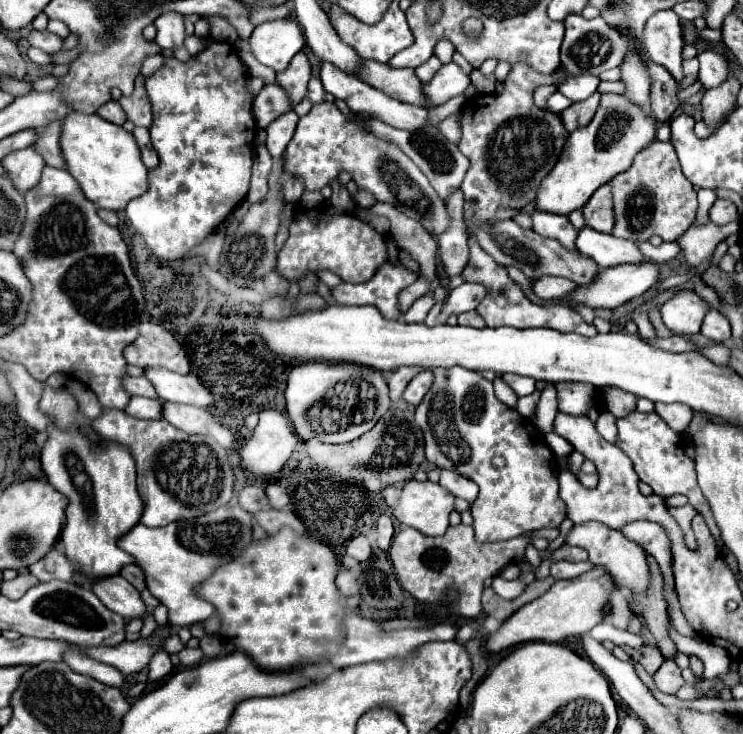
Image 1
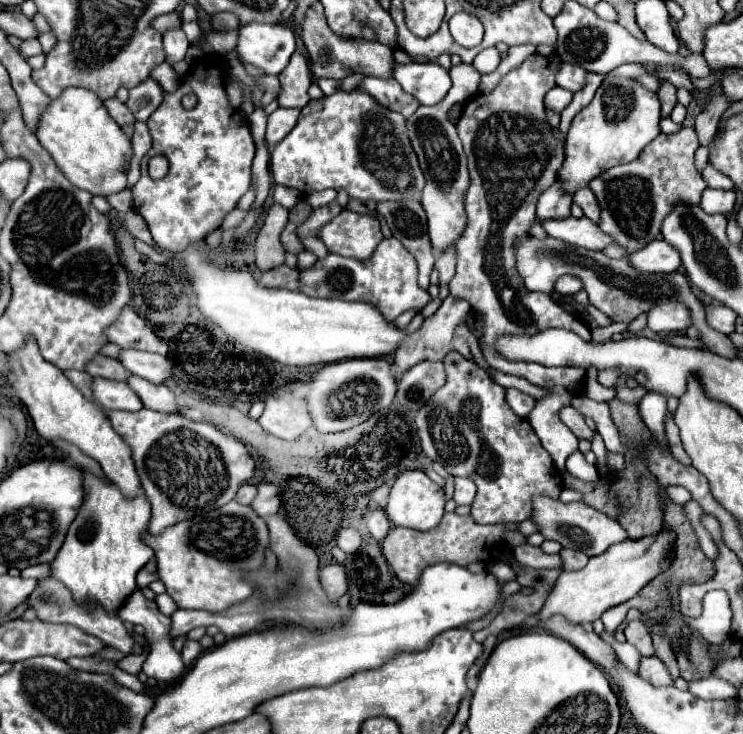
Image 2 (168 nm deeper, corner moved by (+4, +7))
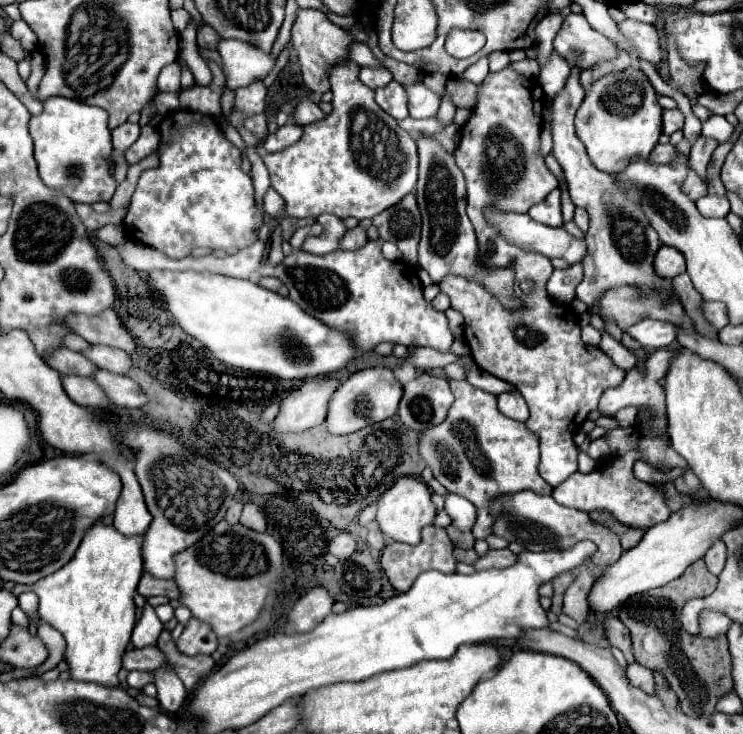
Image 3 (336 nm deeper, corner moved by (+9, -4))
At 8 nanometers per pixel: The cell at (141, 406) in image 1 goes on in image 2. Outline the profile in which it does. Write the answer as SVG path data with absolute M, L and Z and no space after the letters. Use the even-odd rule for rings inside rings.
M93 377L93 381L89 383L89 389L93 393L95 403L101 405L103 409L109 409L109 411L115 411L115 409L139 411L139 409L143 409L141 399L129 387L125 387L125 381Z

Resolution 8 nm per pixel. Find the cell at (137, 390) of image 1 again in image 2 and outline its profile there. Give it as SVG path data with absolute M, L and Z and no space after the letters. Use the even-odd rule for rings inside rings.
M95 355L87 363L87 373L89 375L101 375L107 379L117 379L117 381L125 381L125 377L131 375L127 369L123 369L123 365L117 359L105 357L105 355Z

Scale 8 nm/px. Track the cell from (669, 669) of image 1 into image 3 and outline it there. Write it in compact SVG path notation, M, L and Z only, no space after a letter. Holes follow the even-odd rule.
M630 664L626 668L626 676L632 686L644 690L646 694L654 694L654 676L650 668L644 668L640 664Z

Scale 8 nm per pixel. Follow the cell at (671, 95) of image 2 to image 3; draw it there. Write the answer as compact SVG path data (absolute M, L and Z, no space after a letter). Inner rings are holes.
M678 108L672 110L664 110L662 112L662 126L664 126L664 134L672 134L676 130L680 130L684 124L684 116Z

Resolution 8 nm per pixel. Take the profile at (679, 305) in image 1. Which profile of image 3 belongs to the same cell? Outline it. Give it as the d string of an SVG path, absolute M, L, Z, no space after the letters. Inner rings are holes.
M640 320L638 324L626 330L634 340L642 344L642 348L668 348L676 342L676 326L662 320Z

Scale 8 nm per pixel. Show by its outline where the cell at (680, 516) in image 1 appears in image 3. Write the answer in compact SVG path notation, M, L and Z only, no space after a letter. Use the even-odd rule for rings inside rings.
M716 540L716 544L712 544L712 548L706 552L704 556L706 560L706 566L712 574L720 574L722 568L724 568L724 562L726 562L726 546L722 540Z

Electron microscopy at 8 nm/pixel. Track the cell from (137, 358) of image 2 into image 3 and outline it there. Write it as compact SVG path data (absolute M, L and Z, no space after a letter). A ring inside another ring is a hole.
M90 346L88 350L82 352L88 360L92 360L98 368L104 368L108 372L116 372L116 374L126 374L134 368L132 358L118 348L108 348L108 346Z

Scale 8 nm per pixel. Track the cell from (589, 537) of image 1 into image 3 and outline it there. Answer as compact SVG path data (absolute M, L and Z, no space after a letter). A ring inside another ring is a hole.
M518 492L514 496L504 496L496 502L492 502L492 516L494 516L494 534L504 536L508 542L518 542L530 552L548 552L548 550L568 550L580 540L592 540L598 550L590 556L590 562L594 562L598 568L606 568L614 564L620 554L620 538L606 528L600 522L594 522L588 514L560 506L552 496L538 496L534 492Z

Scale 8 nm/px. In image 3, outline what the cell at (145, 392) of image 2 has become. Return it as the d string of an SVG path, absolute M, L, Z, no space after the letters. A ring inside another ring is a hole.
M98 370L94 374L94 380L102 386L102 390L108 394L108 398L122 408L144 408L148 404L148 396L144 396L142 388L136 380L128 376L118 376L106 370Z

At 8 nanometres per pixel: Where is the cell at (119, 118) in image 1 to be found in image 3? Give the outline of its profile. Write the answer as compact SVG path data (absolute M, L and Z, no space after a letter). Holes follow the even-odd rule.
M124 122L112 130L112 144L114 152L126 152L128 146L134 144L134 140L140 136L140 126Z

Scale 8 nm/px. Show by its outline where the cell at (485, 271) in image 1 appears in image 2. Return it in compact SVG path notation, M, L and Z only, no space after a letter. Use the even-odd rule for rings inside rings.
M535 53L517 69L511 69L491 93L473 97L461 113L459 139L469 157L471 173L471 187L465 199L469 225L457 241L457 273L449 283L449 291L453 297L469 301L471 309L481 313L483 337L479 339L479 347L485 361L503 373L525 377L529 383L545 389L545 395L537 399L527 421L549 451L555 467L563 473L567 457L579 451L579 439L559 419L559 411L571 405L571 399L585 383L587 371L579 367L545 367L539 363L507 361L495 347L501 335L537 335L553 327L569 329L583 341L591 341L591 331L581 317L565 311L547 293L527 291L515 271L513 245L529 237L529 229L537 221L537 199L557 181L557 171L565 159L559 129L551 129L543 105L545 93L555 87L557 67L557 55L545 57Z

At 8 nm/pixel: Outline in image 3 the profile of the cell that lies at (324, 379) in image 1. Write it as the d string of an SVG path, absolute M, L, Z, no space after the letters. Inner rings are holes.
M366 368L360 372L350 374L336 392L332 394L332 400L328 402L328 416L326 416L326 430L336 436L352 434L356 430L362 430L370 424L382 422L396 414L398 402L402 396L402 386L392 376L392 370L388 368Z

